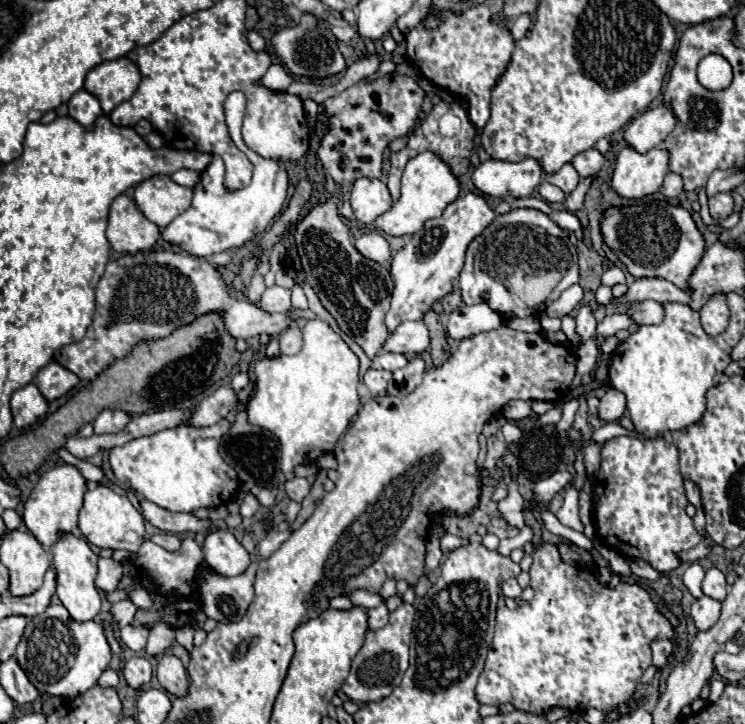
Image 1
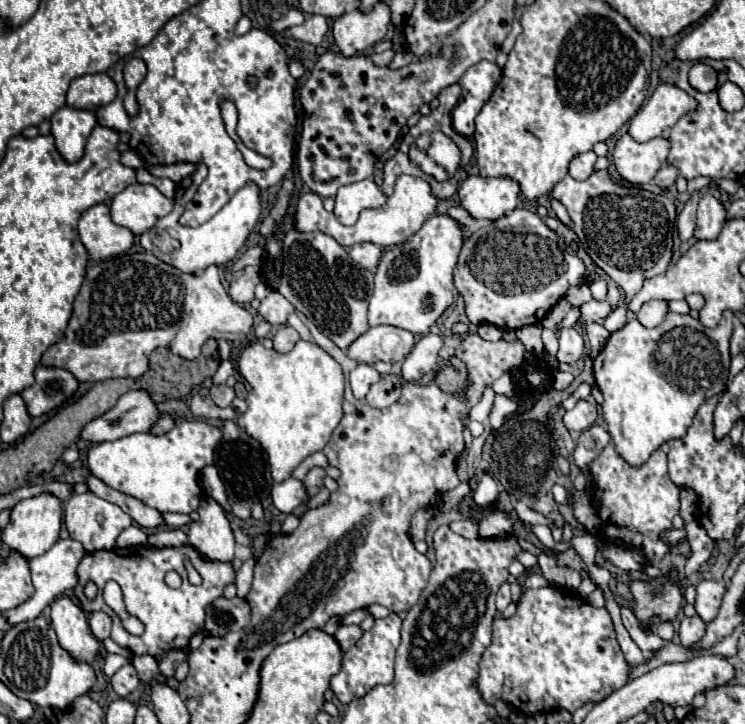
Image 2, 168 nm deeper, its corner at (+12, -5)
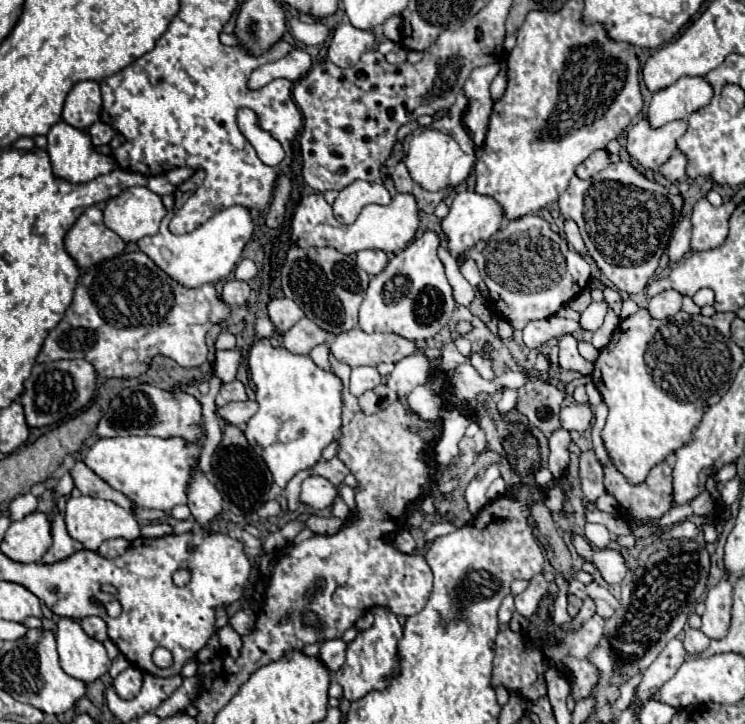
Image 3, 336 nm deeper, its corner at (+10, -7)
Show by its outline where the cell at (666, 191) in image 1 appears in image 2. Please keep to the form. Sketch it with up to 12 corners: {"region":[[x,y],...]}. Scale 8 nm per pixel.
{"region":[[664,166],[654,176],[656,186],[670,188],[678,178],[676,166]]}

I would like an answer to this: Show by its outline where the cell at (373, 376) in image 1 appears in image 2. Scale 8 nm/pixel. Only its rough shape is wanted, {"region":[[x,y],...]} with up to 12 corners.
{"region":[[358,364],[350,372],[354,398],[362,400],[380,380],[372,366]]}

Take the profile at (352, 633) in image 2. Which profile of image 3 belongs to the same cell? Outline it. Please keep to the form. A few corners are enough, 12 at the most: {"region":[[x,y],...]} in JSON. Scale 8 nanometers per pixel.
{"region":[[342,638],[326,640],[320,660],[328,670],[344,664],[348,644]]}

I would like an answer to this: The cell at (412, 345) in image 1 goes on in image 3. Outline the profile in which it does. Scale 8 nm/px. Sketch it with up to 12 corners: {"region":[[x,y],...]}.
{"region":[[354,328],[334,338],[332,354],[348,366],[400,362],[416,342]]}

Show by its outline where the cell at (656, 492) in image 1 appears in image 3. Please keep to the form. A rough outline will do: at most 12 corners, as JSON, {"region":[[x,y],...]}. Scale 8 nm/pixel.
{"region":[[612,464],[604,486],[622,516],[658,520],[674,506],[672,468],[656,464],[630,484]]}

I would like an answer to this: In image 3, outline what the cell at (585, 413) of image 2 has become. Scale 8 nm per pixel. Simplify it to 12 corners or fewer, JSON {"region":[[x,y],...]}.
{"region":[[588,404],[562,408],[560,422],[566,430],[586,432],[592,422]]}

